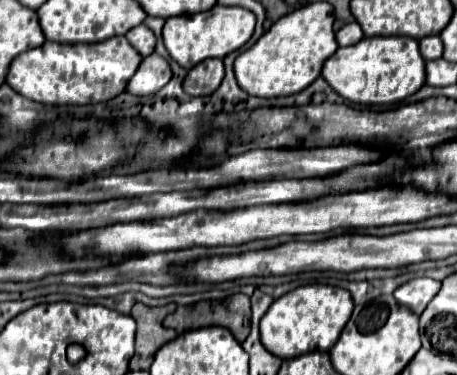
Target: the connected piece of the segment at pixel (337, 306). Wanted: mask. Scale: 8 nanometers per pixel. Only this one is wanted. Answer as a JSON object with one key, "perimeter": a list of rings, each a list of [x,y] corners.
{"perimeter":[[[327,284],[301,286],[277,298],[261,318],[261,342],[279,358],[295,358],[311,350],[331,350],[354,309],[351,294]]]}

